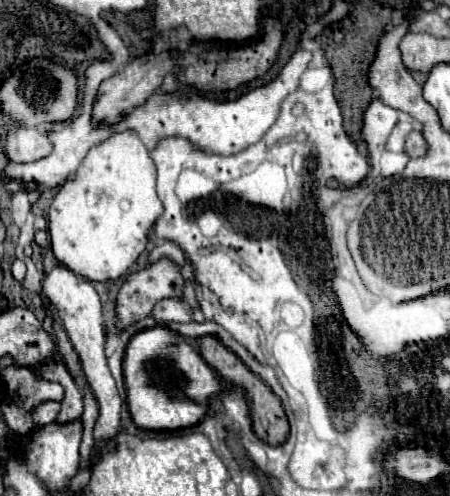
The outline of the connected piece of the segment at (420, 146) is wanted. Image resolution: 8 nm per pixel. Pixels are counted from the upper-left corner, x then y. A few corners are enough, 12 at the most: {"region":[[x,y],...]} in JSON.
{"region":[[419,130],[407,136],[405,152],[411,158],[423,156],[427,144]]}

